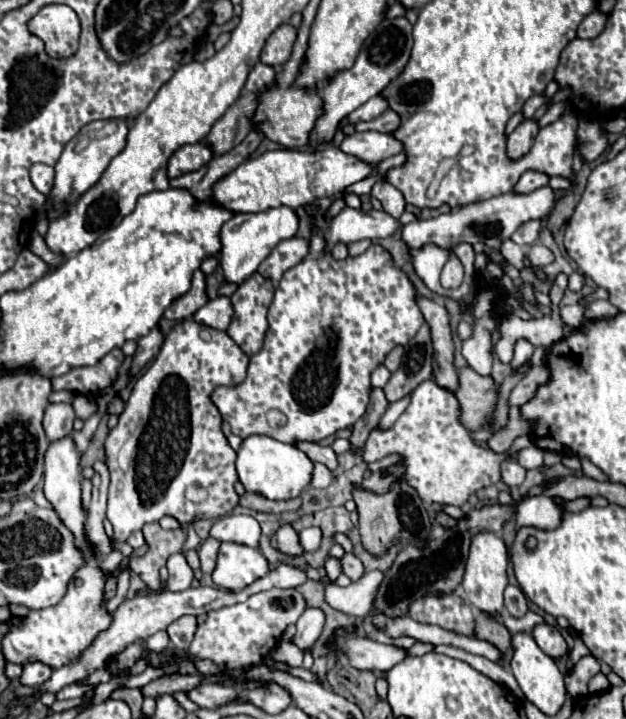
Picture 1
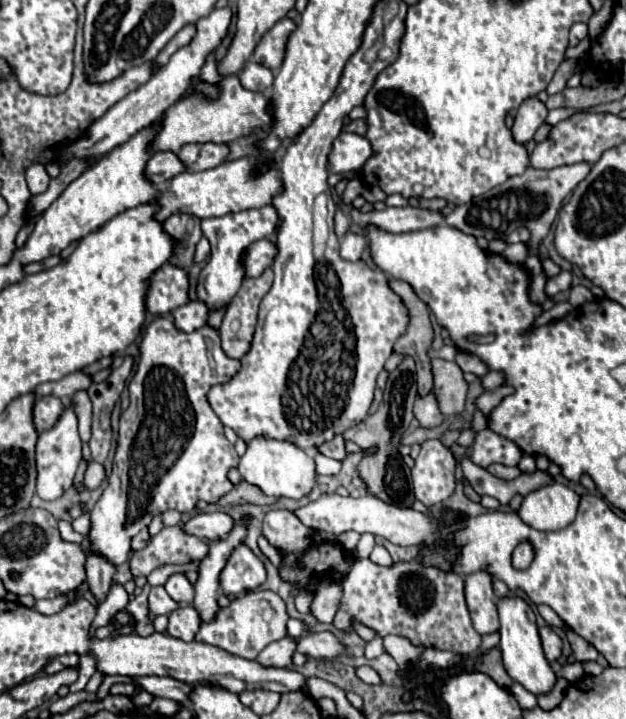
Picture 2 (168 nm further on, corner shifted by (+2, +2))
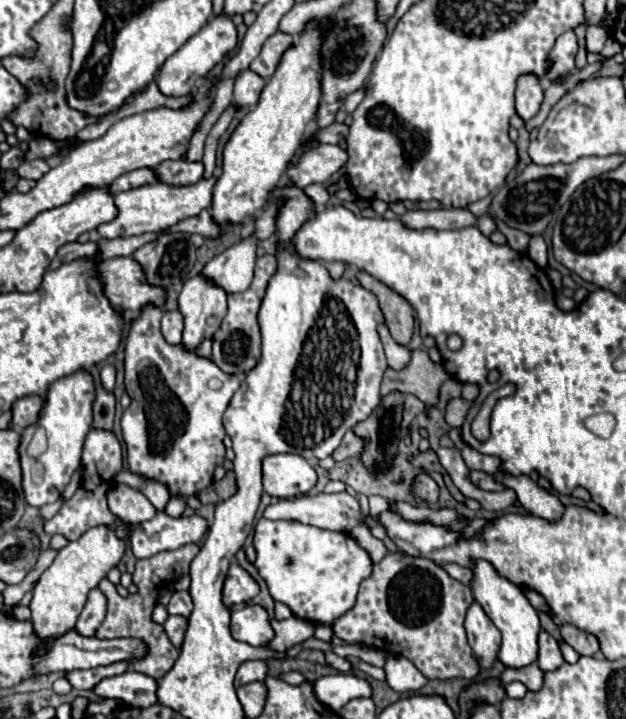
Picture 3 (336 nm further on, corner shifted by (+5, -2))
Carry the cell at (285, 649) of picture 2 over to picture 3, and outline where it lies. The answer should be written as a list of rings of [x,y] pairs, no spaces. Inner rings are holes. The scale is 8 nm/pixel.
[[[245,661],[235,675],[235,687],[253,681],[263,681],[265,677],[267,677],[267,667],[263,661]]]

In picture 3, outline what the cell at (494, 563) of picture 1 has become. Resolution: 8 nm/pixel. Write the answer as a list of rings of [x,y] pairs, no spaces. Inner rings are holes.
[[[473,603],[467,611],[465,629],[469,637],[469,645],[483,669],[491,669],[497,661],[497,653],[501,647],[501,633],[493,625],[493,621],[485,615],[481,605]]]

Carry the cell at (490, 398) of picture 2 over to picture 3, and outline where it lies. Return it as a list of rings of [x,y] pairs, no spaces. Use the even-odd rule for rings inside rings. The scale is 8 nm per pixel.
[[[461,397],[449,399],[449,403],[445,407],[445,421],[447,421],[447,425],[461,427],[463,425],[463,419],[465,419],[465,415],[469,411],[469,407],[471,407],[471,401],[465,401]]]

